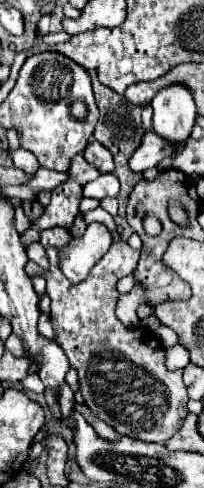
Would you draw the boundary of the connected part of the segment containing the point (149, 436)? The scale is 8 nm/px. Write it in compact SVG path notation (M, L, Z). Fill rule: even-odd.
M116 241L80 285L70 283L54 265L58 257L56 247L48 247L46 253L50 259L50 269L44 271L28 261L26 273L34 275L34 271L42 271L46 277L46 291L52 299L52 341L60 345L70 361L70 367L78 371L84 403L96 417L114 427L120 435L150 443L166 443L180 429L188 413L188 395L184 389L182 371L164 369L164 349L156 337L146 329L124 327L114 313L118 301L116 283L136 269L140 253L126 241Z

